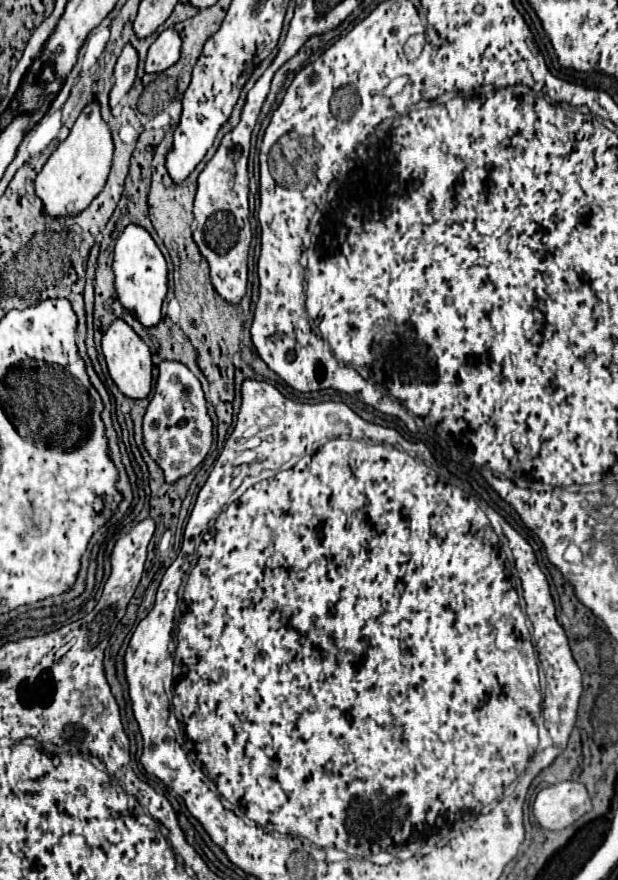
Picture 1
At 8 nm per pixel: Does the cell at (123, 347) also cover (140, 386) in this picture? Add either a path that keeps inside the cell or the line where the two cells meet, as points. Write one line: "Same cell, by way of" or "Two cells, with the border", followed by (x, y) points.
Same cell, by way of (129, 367)

